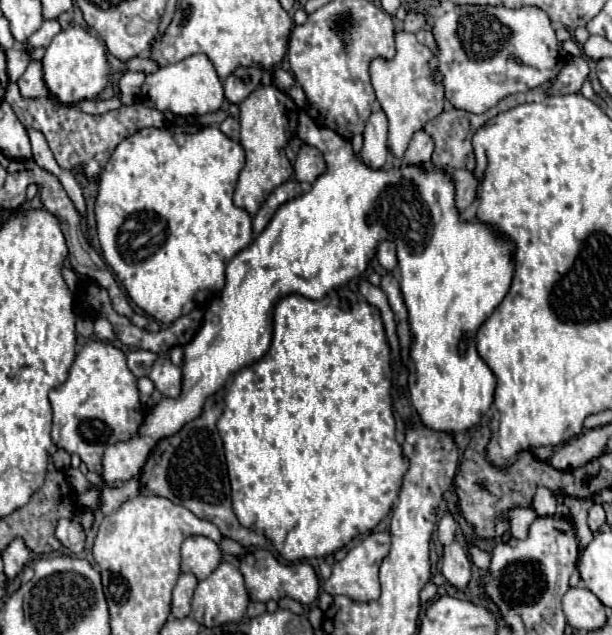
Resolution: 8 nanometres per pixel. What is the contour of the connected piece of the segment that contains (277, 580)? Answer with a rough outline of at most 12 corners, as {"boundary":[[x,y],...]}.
{"boundary":[[267,549],[239,563],[251,601],[317,601],[311,565],[283,565]]}

